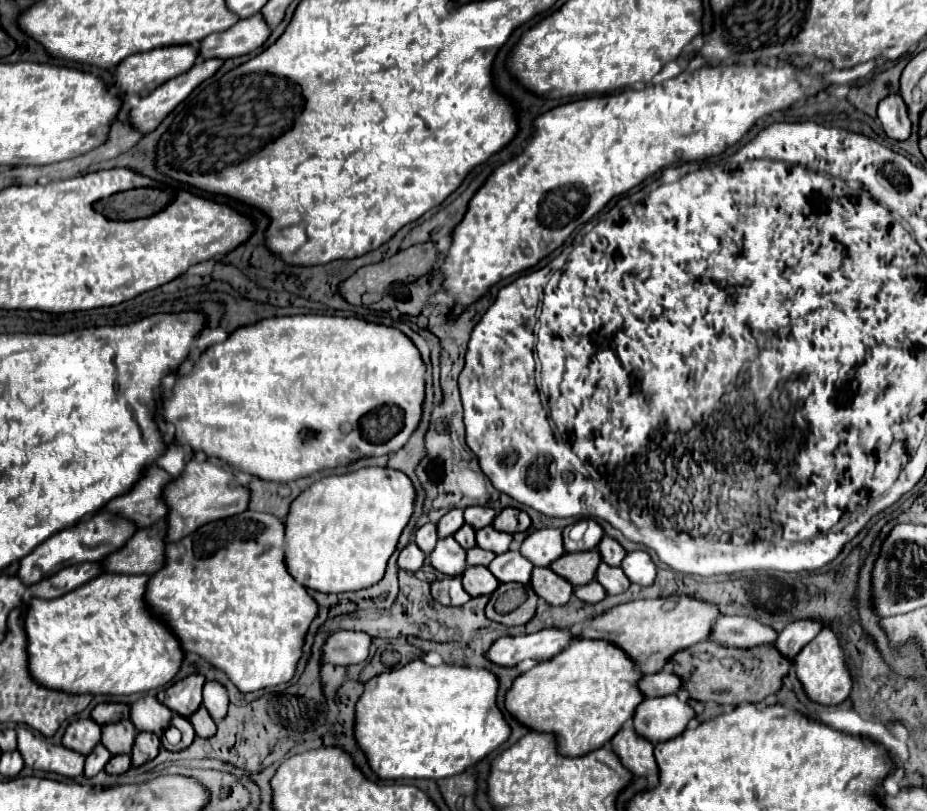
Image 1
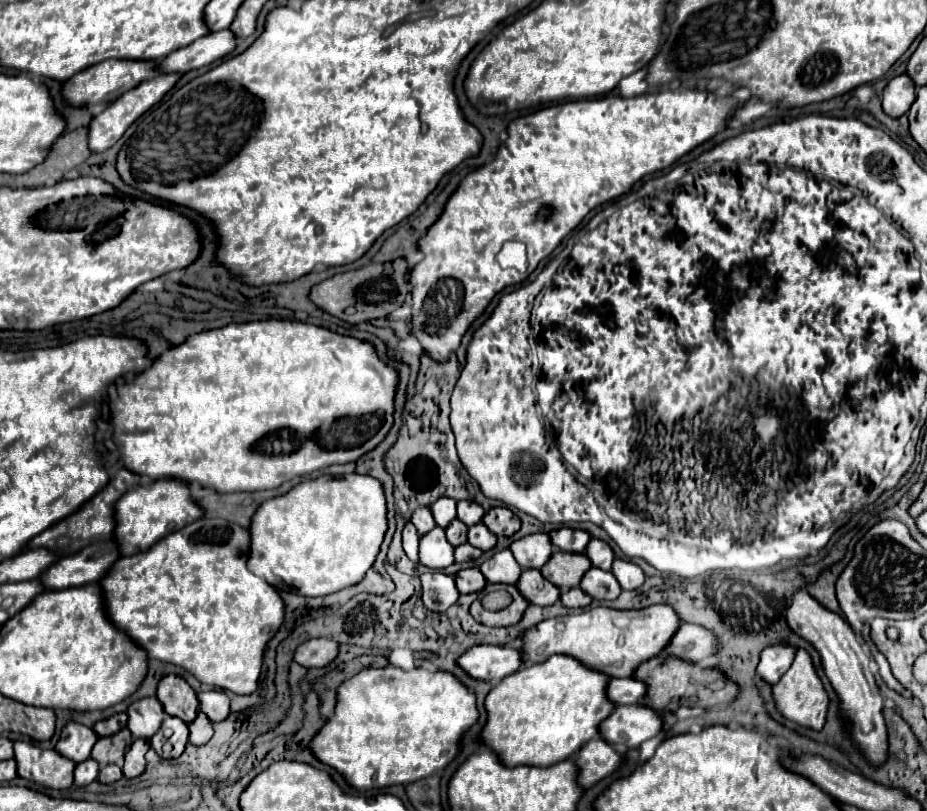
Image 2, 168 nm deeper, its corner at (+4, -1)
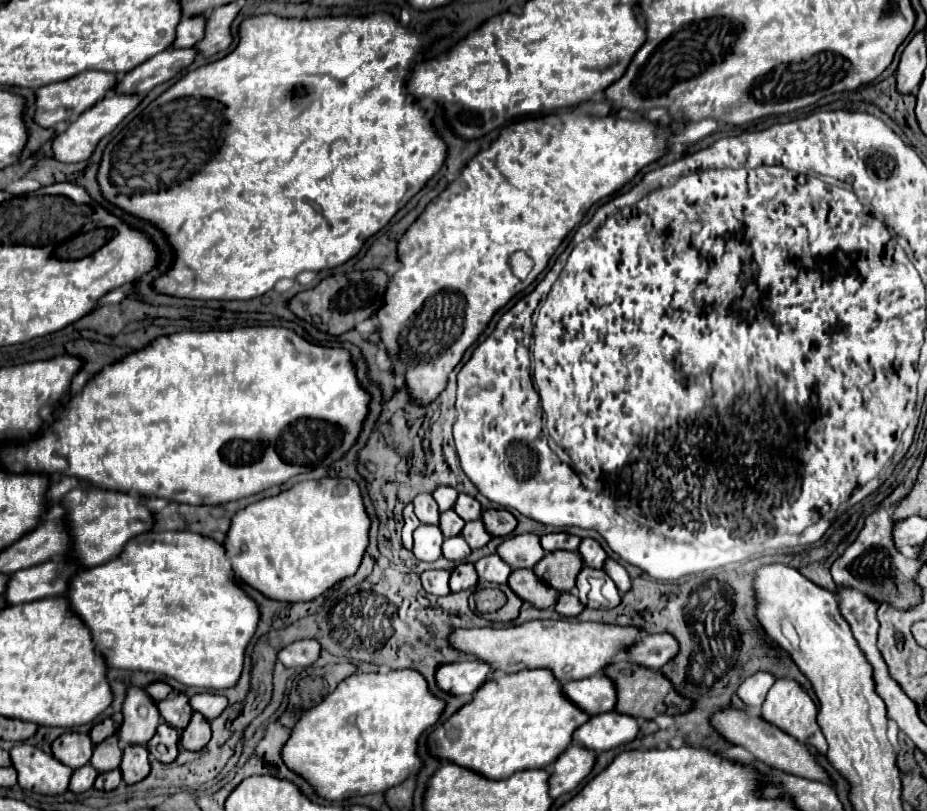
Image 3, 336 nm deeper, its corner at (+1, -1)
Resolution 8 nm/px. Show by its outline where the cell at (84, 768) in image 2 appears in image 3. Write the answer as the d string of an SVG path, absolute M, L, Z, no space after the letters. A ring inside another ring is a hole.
M86 764L86 766L78 768L78 770L74 770L68 790L70 792L86 792L86 790L90 790L94 786L96 776L98 776L98 772L90 764Z

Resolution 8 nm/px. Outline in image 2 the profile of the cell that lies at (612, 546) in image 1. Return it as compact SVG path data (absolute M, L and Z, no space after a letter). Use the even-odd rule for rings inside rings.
M591 538L591 542L585 548L585 554L589 556L591 564L601 568L601 570L609 570L613 560L615 560L615 554L613 554L611 546L605 540L597 540L597 538Z

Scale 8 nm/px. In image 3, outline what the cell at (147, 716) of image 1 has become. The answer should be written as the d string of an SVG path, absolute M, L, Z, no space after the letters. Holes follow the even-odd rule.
M138 686L126 688L122 716L124 720L118 730L120 746L128 746L128 744L146 746L160 724L160 714L156 712L154 702L144 692L144 688Z

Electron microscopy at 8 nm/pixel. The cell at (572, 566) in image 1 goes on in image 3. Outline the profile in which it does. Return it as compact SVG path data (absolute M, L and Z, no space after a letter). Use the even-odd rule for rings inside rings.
M556 550L546 554L536 566L534 574L556 588L558 592L572 592L576 586L576 576L582 568L582 558L578 552L564 552Z

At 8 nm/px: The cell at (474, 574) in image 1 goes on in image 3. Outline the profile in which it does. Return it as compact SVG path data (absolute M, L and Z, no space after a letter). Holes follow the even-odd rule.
M460 562L452 574L450 574L450 590L452 592L460 592L460 590L472 590L478 582L476 570L472 564L468 562Z

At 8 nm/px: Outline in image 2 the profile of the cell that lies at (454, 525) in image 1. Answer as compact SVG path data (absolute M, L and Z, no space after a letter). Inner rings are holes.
M439 498L439 500L431 506L431 512L433 512L433 516L435 516L437 526L447 528L449 522L455 520L455 500L451 500L451 498Z

